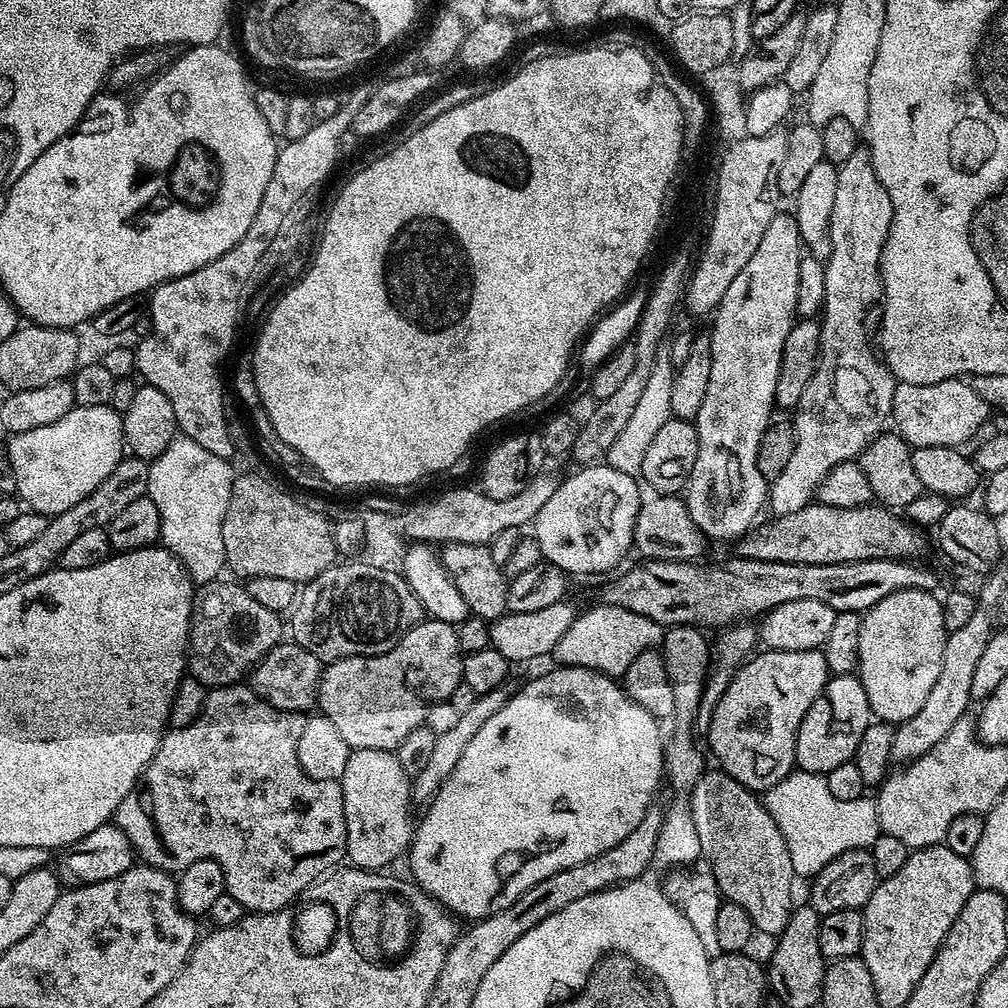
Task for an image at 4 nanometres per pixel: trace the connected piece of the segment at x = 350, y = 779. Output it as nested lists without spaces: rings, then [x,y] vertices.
[[[352,750],[349,751],[346,758],[346,770],[339,778],[340,789],[342,790],[342,806],[346,814],[346,860],[353,868],[366,868],[369,870],[384,870],[387,869],[387,864],[392,864],[396,859],[403,857],[407,853],[414,831],[414,816],[412,820],[412,808],[414,809],[414,801],[412,799],[412,782],[406,774],[406,770],[402,770],[402,766],[398,763],[395,751],[387,752],[386,750]]]

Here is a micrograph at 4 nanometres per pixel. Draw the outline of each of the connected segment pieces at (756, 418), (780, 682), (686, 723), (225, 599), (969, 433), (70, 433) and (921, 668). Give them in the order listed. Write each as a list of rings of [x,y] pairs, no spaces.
[[[777,211],[770,220],[754,255],[743,266],[741,273],[730,282],[729,289],[722,296],[722,302],[714,311],[710,323],[711,354],[709,385],[702,398],[701,409],[694,421],[698,430],[698,458],[690,474],[682,499],[694,526],[702,530],[709,541],[739,541],[745,532],[757,523],[756,515],[765,511],[768,502],[769,481],[762,478],[758,470],[758,445],[762,434],[772,422],[777,392],[778,371],[781,370],[782,350],[786,335],[789,334],[798,313],[798,294],[800,292],[800,258],[804,247],[798,222],[793,213]]]
[[[761,651],[761,656],[753,655],[751,659],[740,665],[736,675],[732,677],[730,686],[714,706],[710,726],[706,733],[707,751],[717,760],[719,771],[730,774],[742,786],[750,791],[763,794],[770,786],[782,782],[796,768],[796,735],[802,718],[806,718],[806,710],[814,706],[814,698],[822,694],[828,684],[830,675],[826,666],[823,651],[811,652],[774,652]]]
[[[672,626],[665,631],[662,641],[666,674],[670,678],[670,686],[674,688],[674,714],[671,719],[676,723],[672,737],[669,735],[664,745],[663,779],[667,787],[669,784],[674,791],[684,794],[691,794],[694,786],[698,786],[698,778],[706,770],[705,753],[696,749],[697,737],[693,732],[698,706],[704,693],[704,682],[710,671],[710,640],[703,634],[705,635],[696,626]]]
[[[226,579],[199,585],[192,597],[187,671],[209,690],[241,683],[286,636],[281,613],[254,602],[243,583]]]
[[[956,377],[929,385],[898,382],[891,403],[891,421],[897,433],[909,447],[922,446],[963,447],[982,427],[992,410],[987,402],[978,397],[969,381]]]
[[[111,406],[74,407],[58,422],[38,430],[15,433],[7,441],[8,461],[16,479],[19,499],[33,512],[49,518],[70,510],[86,494],[94,494],[126,455],[124,422]]]
[[[907,588],[906,590],[898,590],[894,594],[886,594],[886,598],[882,598],[882,602],[878,602],[868,609],[867,612],[863,613],[862,634],[858,638],[858,658],[860,659],[858,675],[862,686],[866,690],[866,698],[872,707],[872,715],[877,721],[887,722],[895,726],[901,724],[903,720],[914,718],[914,714],[918,714],[918,710],[922,710],[926,697],[930,695],[930,690],[934,686],[934,682],[938,682],[938,674],[942,671],[942,654],[946,654],[948,634],[942,622],[942,606],[939,599],[932,592],[923,592],[917,588]]]

